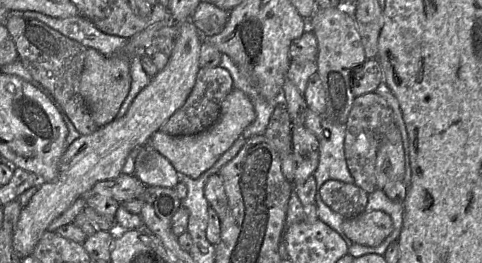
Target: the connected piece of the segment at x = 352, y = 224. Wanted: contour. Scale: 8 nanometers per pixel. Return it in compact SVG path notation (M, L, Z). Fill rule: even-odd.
M375 210L344 219L342 229L353 243L375 247L392 233L394 226L387 213Z

